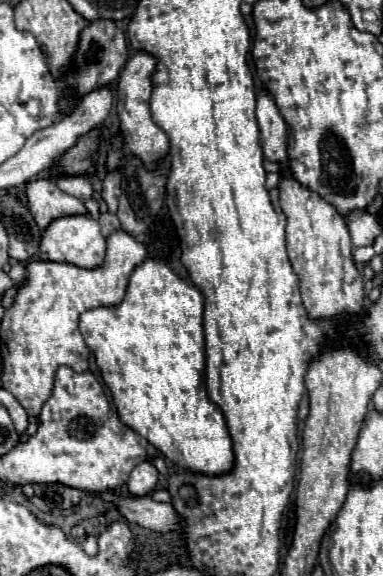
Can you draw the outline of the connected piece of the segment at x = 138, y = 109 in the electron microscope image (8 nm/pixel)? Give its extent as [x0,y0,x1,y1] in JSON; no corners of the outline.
[118,51,168,163]

